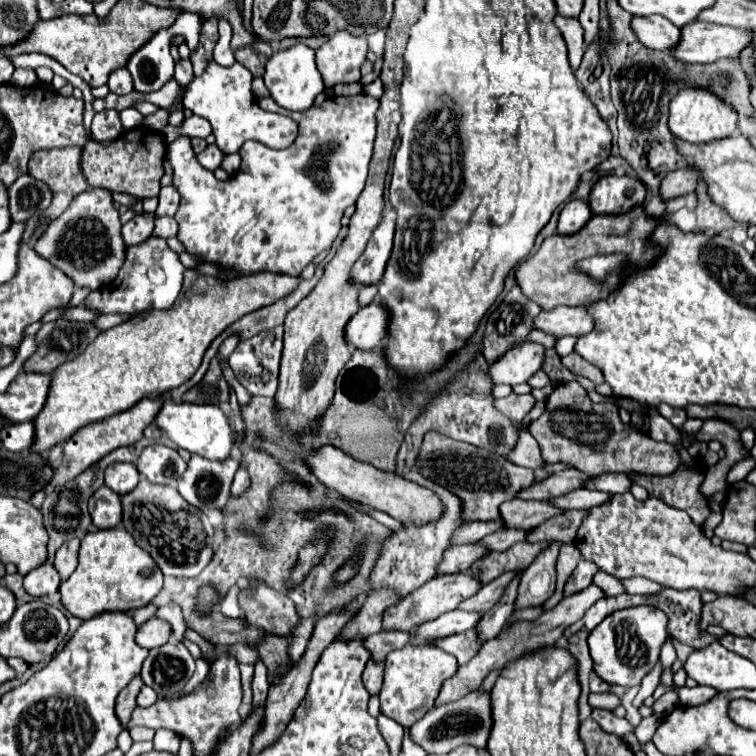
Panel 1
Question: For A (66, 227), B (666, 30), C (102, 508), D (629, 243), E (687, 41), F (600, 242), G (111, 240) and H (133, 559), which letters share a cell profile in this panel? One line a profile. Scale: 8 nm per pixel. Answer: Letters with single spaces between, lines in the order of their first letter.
A G
B
C
D F
E
H

